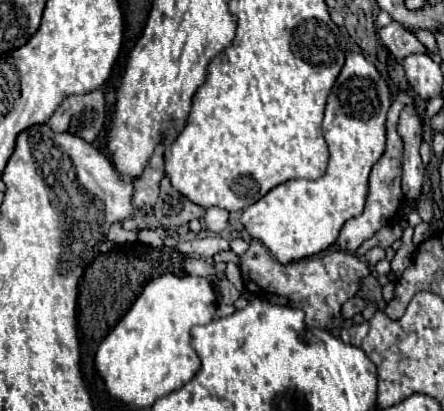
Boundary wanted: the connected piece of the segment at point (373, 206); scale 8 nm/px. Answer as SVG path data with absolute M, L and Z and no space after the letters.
M398 93L390 105L390 111L388 111L388 117L386 117L386 151L384 155L376 161L376 165L372 167L370 171L370 179L368 179L368 197L366 197L366 207L364 207L364 213L360 217L354 217L350 221L344 223L342 231L340 231L340 237L338 237L338 247L342 251L348 251L348 253L354 253L366 239L370 239L378 229L382 229L388 219L398 211L400 207L400 161L402 161L402 147L400 147L400 137L396 133L396 123L398 123L398 115L402 111L402 107L406 103L412 103L414 99L408 95L408 93Z

